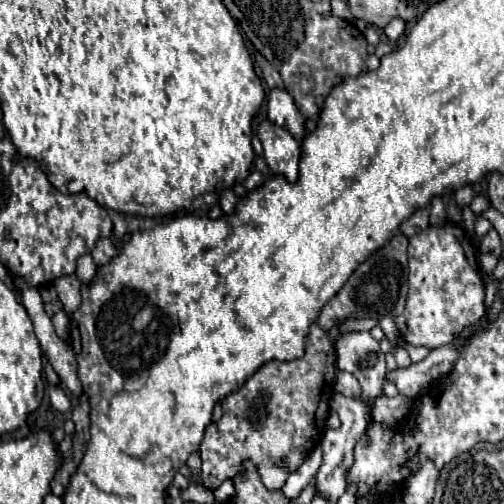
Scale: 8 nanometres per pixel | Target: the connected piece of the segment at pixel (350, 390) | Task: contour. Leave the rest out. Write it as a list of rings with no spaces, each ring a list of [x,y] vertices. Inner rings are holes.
[[[336,372],[336,380],[334,380],[334,390],[344,394],[344,396],[350,396],[350,398],[360,398],[362,390],[360,390],[360,384],[356,382],[356,378],[348,372]]]

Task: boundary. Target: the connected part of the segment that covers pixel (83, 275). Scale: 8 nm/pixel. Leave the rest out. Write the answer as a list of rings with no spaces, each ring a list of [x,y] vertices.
[[[90,254],[80,256],[80,258],[78,258],[78,270],[76,270],[76,276],[78,276],[82,282],[90,282],[94,272],[96,272],[96,266],[94,266],[94,262],[92,262],[92,256],[90,256]]]

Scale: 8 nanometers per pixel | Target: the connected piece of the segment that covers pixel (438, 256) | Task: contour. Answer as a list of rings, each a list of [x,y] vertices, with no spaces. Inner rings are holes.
[[[430,226],[428,230],[414,234],[408,246],[408,262],[406,310],[396,318],[396,326],[408,344],[424,346],[428,350],[450,344],[466,326],[476,324],[486,314],[484,282],[476,250],[472,248],[470,236],[460,226]]]

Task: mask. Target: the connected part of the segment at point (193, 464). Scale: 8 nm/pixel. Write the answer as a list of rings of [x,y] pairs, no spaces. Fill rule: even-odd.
[[[199,452],[192,453],[186,463],[192,472],[190,480],[194,483],[198,483],[200,481],[199,476],[200,476],[201,465],[202,465]]]

